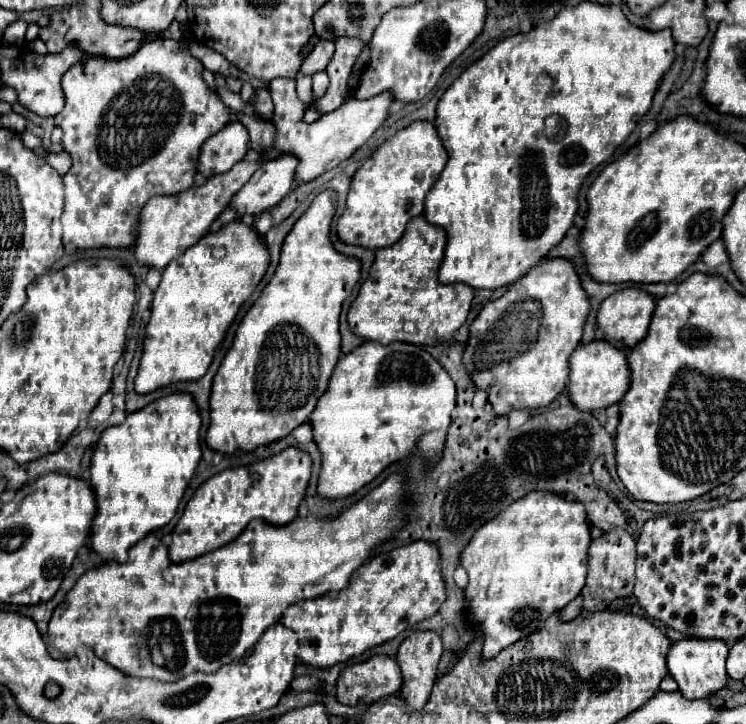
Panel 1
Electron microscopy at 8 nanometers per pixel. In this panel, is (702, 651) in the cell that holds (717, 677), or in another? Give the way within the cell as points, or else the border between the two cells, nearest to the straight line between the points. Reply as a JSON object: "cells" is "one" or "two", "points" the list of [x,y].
{"cells":"one","points":[[716,680],[704,682]]}

